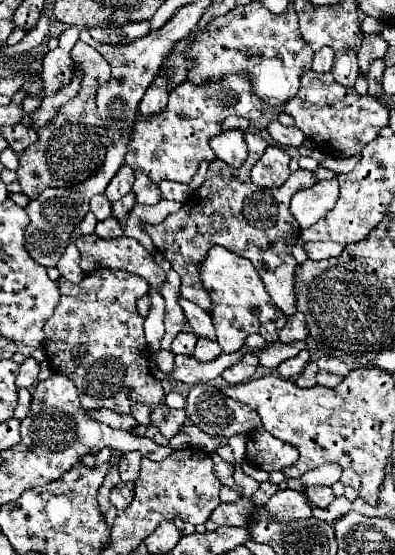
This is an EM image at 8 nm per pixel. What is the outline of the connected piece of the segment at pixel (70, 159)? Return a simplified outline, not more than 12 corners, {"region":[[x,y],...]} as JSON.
{"region":[[77,41],[83,85],[19,157],[29,199],[93,177],[105,161],[95,95],[111,67]]}

